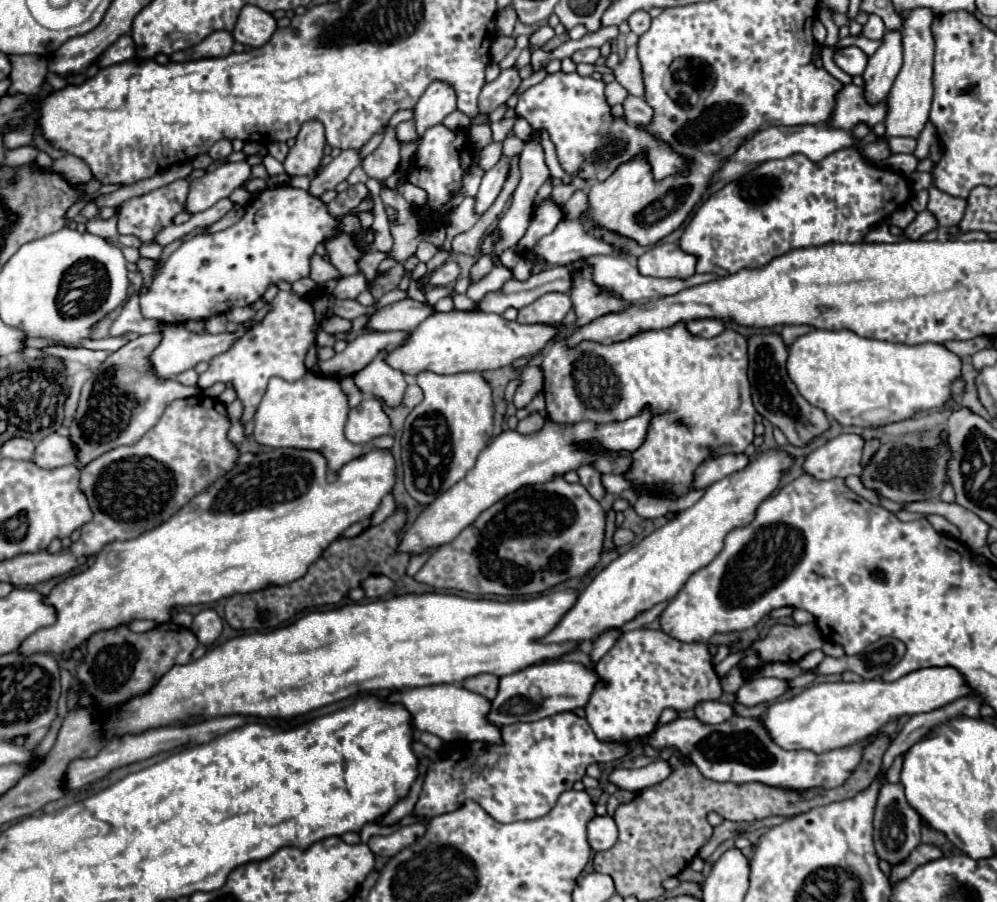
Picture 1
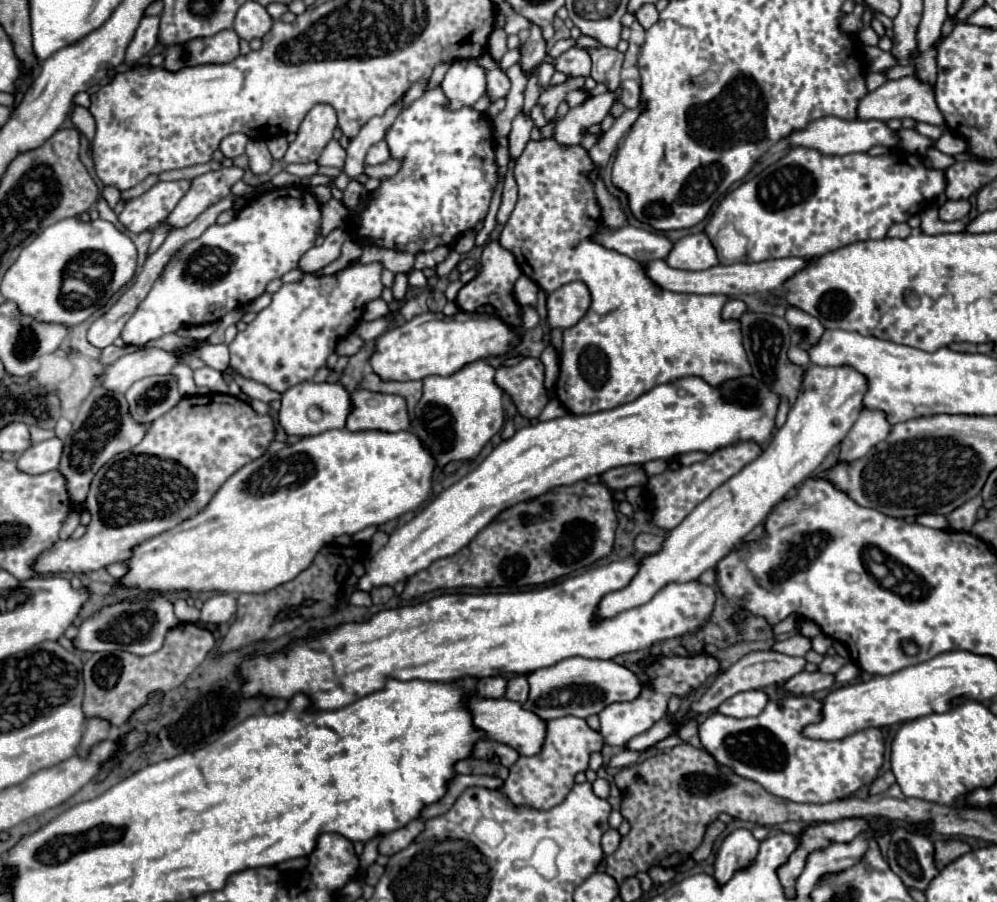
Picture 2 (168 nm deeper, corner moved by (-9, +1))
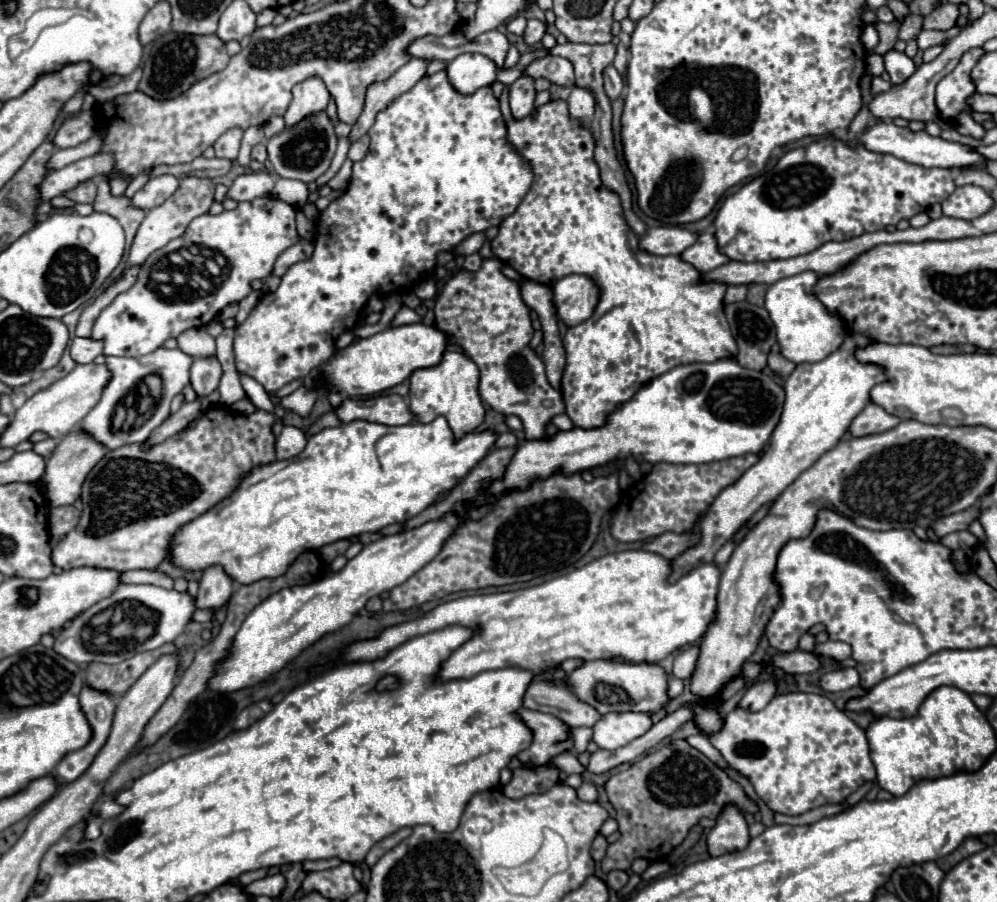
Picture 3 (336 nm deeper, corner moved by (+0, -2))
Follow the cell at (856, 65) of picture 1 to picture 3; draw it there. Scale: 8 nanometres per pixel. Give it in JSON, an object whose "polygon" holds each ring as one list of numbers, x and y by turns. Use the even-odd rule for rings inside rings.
{"polygon":[[898,50,886,52,884,54,884,64,886,64,886,72,890,74,890,82,892,84,904,82,916,70,914,60,910,56,906,56,904,52,898,52]]}

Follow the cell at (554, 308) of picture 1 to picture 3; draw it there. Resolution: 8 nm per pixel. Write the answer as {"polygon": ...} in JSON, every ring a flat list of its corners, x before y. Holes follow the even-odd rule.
{"polygon":[[570,274,552,286,552,302,556,316,566,326,576,326,592,316,598,304,598,288,590,278]]}

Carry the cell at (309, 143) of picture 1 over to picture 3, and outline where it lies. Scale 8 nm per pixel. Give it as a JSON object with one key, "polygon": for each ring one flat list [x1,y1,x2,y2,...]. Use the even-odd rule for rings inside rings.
{"polygon":[[308,78,302,84,294,86,292,96,294,96,292,104,284,114,284,120,288,126,304,120,304,116,324,112,330,102,330,94,320,78]]}

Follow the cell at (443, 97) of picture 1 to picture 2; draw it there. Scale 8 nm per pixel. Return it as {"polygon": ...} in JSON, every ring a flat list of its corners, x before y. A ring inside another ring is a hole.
{"polygon":[[475,59,455,61,447,71,441,87,451,101,451,109,459,109,461,105,473,105,479,97,485,95,487,69]]}

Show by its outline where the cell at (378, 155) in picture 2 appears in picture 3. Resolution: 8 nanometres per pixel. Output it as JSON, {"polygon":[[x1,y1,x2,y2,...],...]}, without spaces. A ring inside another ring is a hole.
{"polygon":[[362,136,358,142,354,142,354,144,350,146,348,158,350,158,352,162,360,162,360,160,364,160,364,156,368,154,368,144,370,144,370,138,368,138,368,136]]}

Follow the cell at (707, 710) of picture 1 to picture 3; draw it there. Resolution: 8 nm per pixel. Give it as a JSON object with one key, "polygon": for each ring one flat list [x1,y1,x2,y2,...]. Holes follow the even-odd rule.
{"polygon":[[754,682,746,694,742,696,742,700,738,702,738,708,750,710,750,712,758,712,762,710,776,694,776,684,774,682]]}

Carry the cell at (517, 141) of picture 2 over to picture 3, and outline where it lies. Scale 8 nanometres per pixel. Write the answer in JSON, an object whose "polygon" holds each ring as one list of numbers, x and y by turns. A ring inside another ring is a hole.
{"polygon":[[520,76,512,86,510,86,510,110,514,120,522,120,524,116,530,116,532,106,534,106,536,90,534,90,534,80,528,76]]}

